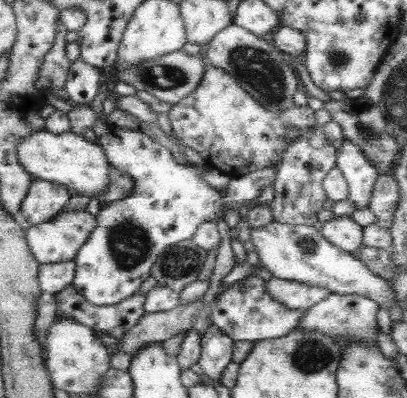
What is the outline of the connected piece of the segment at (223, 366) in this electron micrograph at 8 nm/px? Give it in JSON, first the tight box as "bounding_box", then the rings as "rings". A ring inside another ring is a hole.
{"bounding_box":[200,325,236,382],"rings":[[[211,325],[203,337],[202,347],[204,353],[200,365],[206,377],[223,382],[228,368],[234,363],[236,341]]]}

